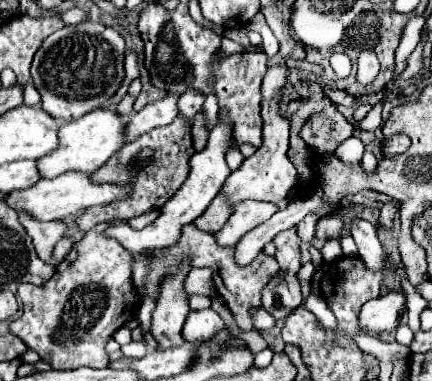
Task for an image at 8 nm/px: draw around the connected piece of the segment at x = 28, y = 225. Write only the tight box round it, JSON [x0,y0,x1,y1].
[17,213,67,267]

